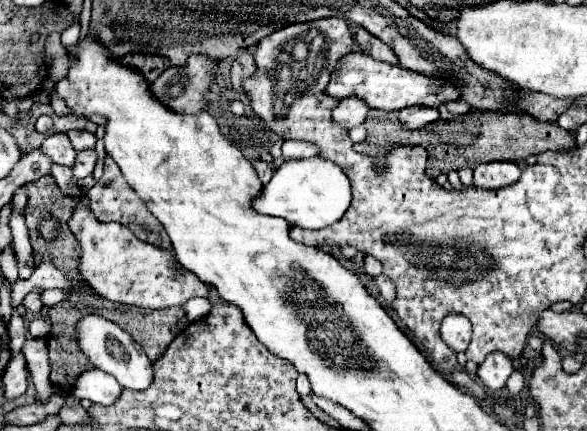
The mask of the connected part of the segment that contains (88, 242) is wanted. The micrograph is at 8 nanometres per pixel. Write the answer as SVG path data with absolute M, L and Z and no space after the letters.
M75 206L69 230L81 242L81 274L83 280L103 298L111 302L121 302L137 308L169 308L183 306L193 296L209 296L213 286L203 284L193 272L185 270L181 264L177 268L175 254L167 248L157 248L149 242L139 240L127 226L111 222L101 224L85 206Z

